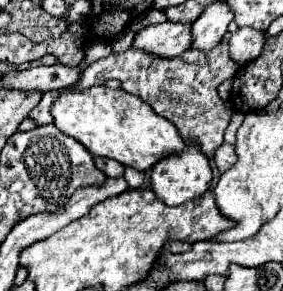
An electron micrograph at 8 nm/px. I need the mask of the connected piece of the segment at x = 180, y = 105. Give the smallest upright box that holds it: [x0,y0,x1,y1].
[30,43,238,159]

